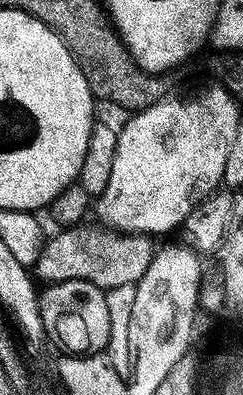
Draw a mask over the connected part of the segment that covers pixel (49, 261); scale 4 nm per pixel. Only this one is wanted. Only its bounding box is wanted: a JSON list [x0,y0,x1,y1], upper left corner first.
[33,226,156,290]

